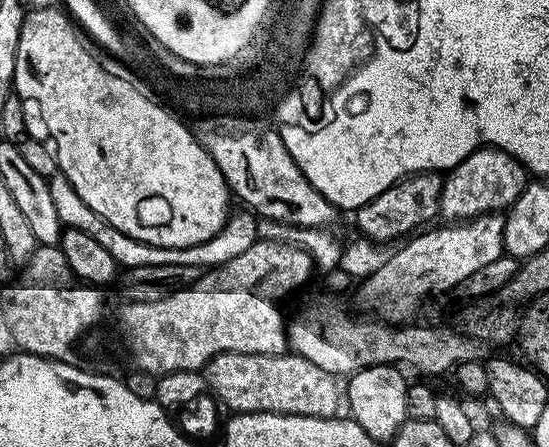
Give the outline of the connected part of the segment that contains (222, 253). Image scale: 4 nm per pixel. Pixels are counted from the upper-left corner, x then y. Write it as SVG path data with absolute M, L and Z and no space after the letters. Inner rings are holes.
M58 171L55 176L48 178L48 182L51 203L55 203L55 211L59 215L62 226L65 229L78 229L91 235L91 239L95 239L95 243L99 243L99 247L111 251L111 255L121 267L129 269L138 269L144 265L196 265L198 267L214 265L214 267L220 267L231 259L235 259L235 255L243 255L243 251L247 251L247 247L251 247L259 240L257 235L258 218L252 212L241 211L245 213L234 212L225 222L225 226L214 237L203 243L189 245L185 249L158 249L155 245L144 245L141 241L108 225L100 215L91 211L91 207L87 207L87 203L83 203L83 199L79 199L75 187L71 187L71 183L64 173Z

